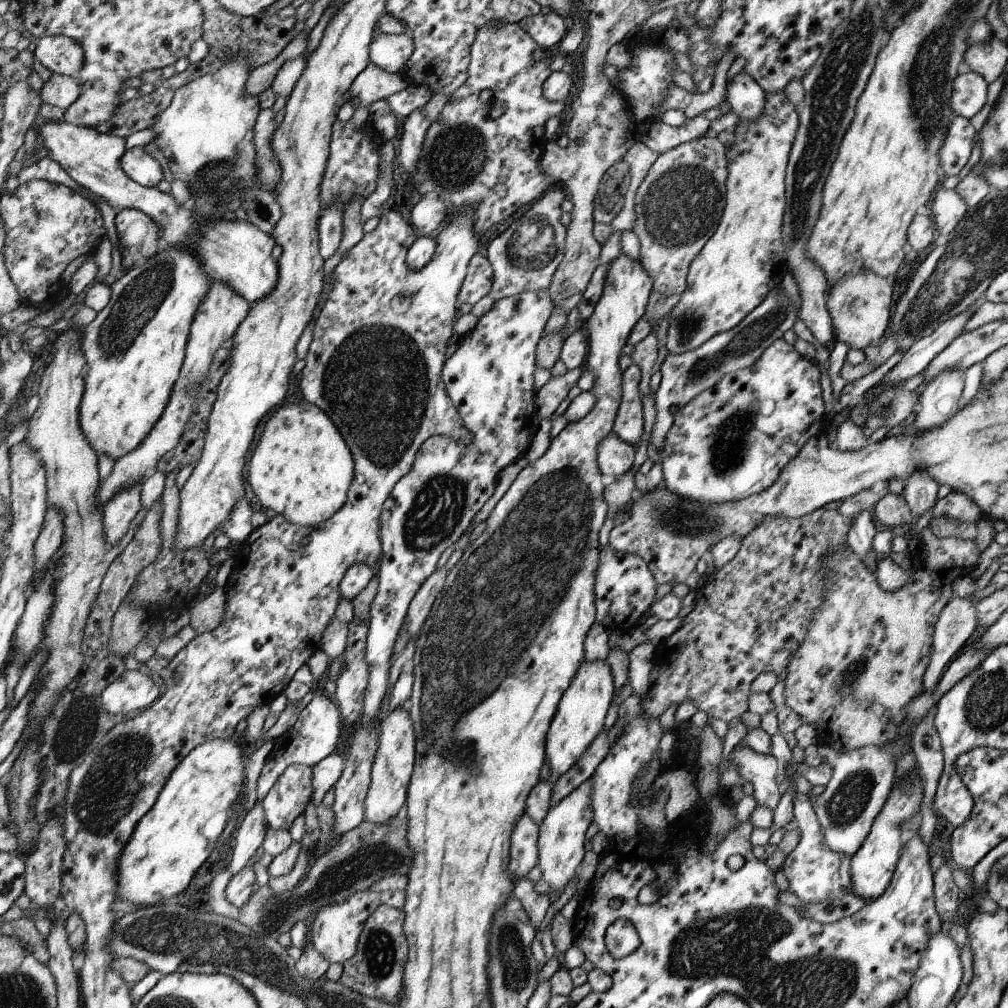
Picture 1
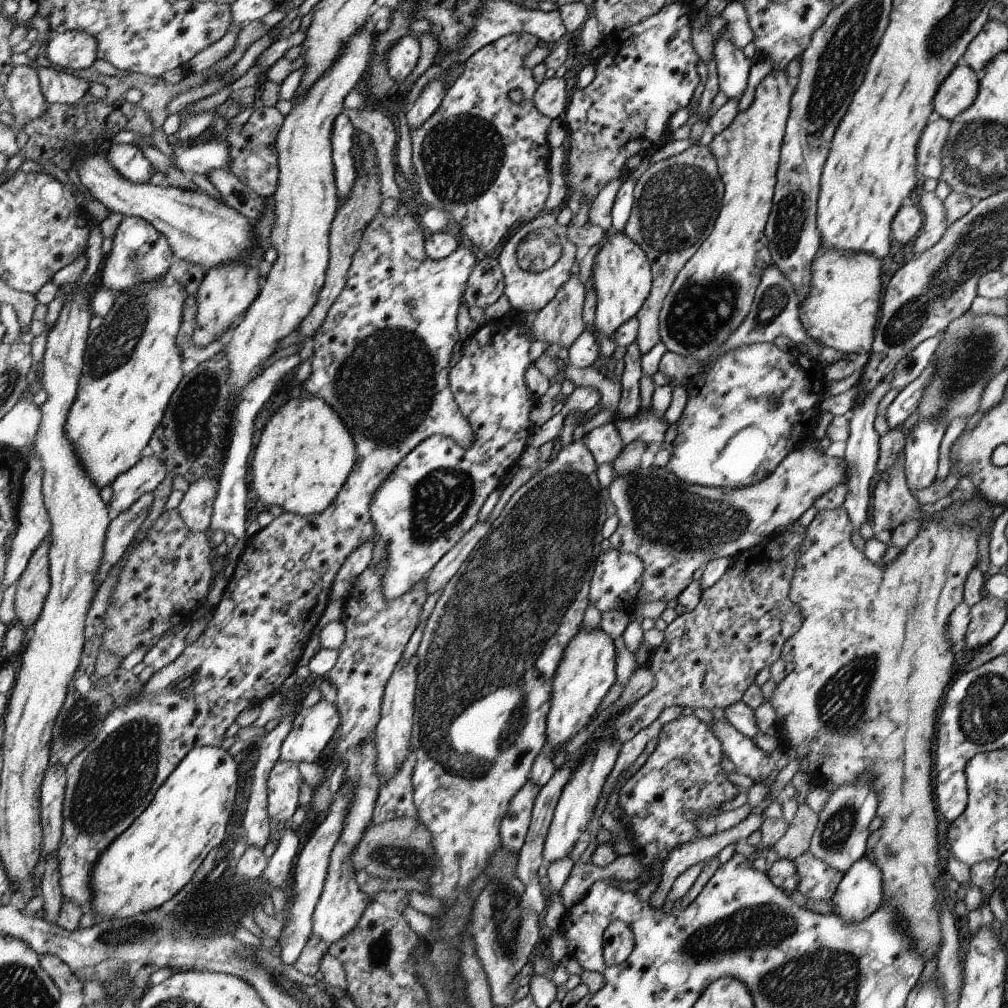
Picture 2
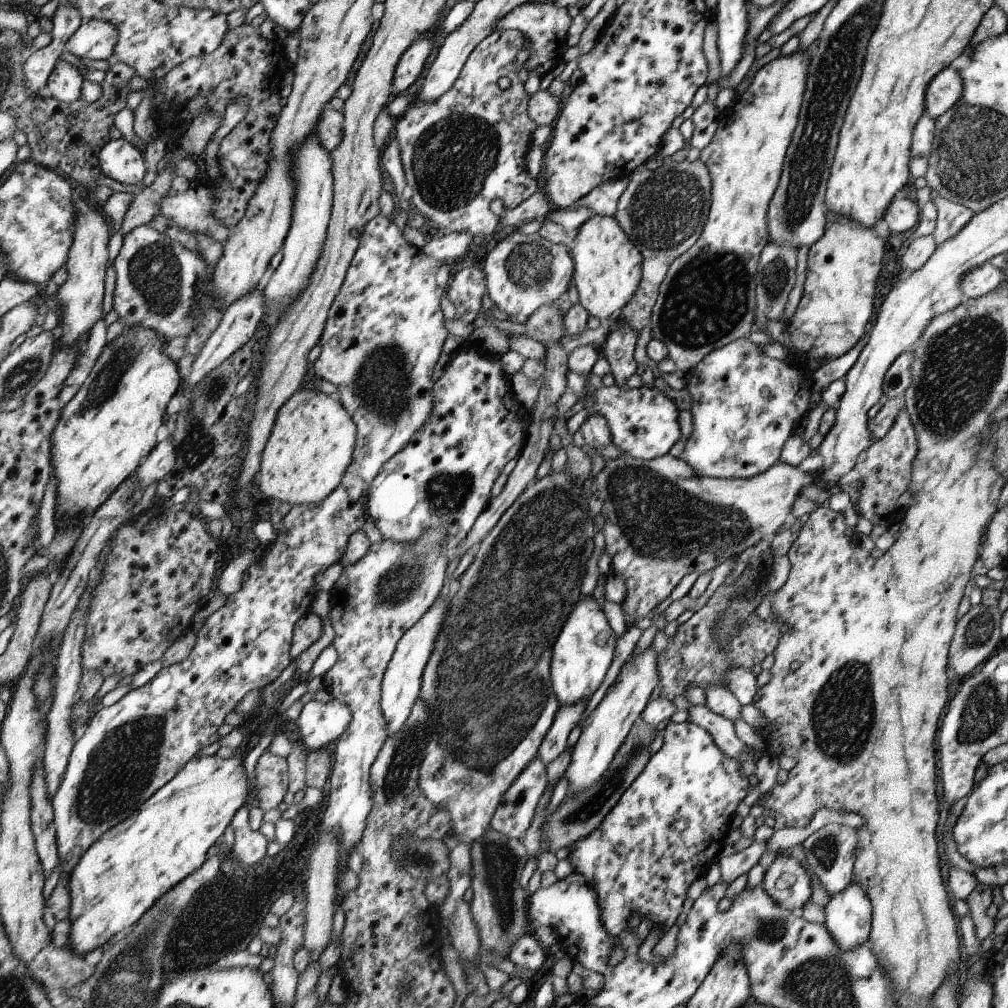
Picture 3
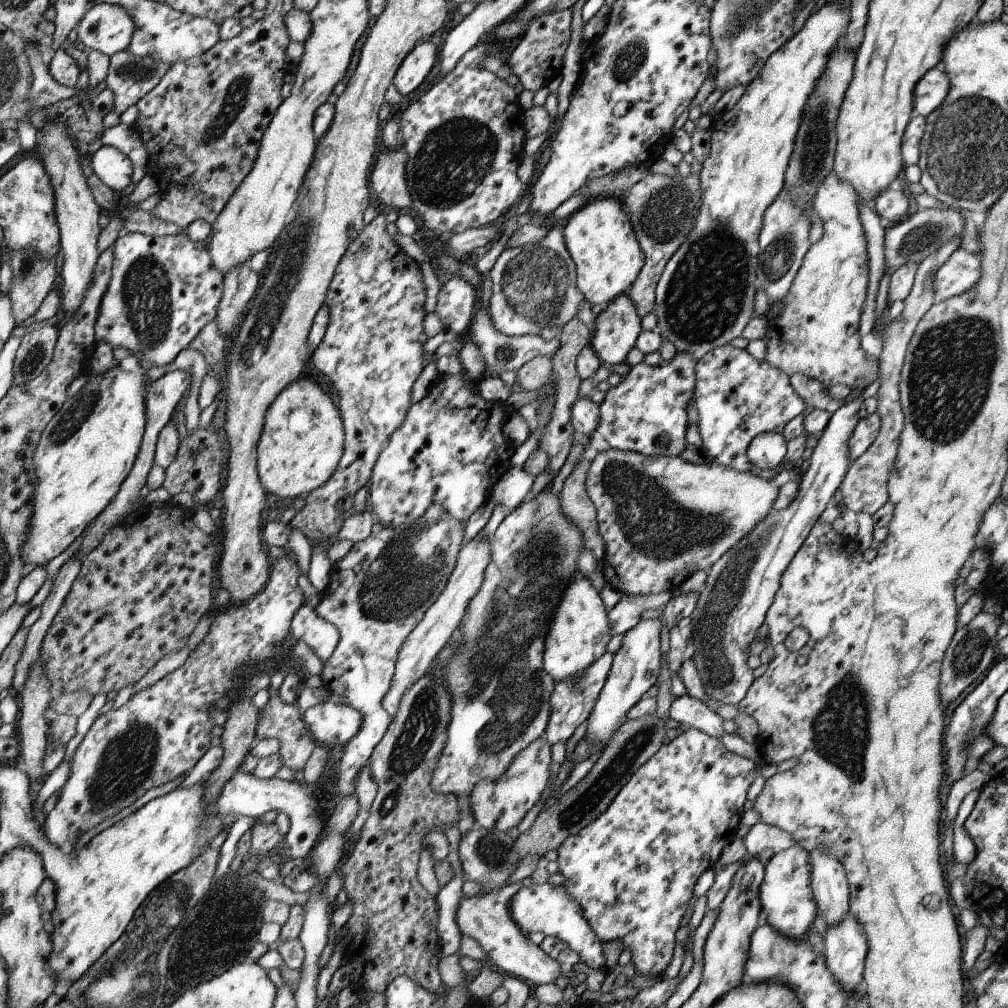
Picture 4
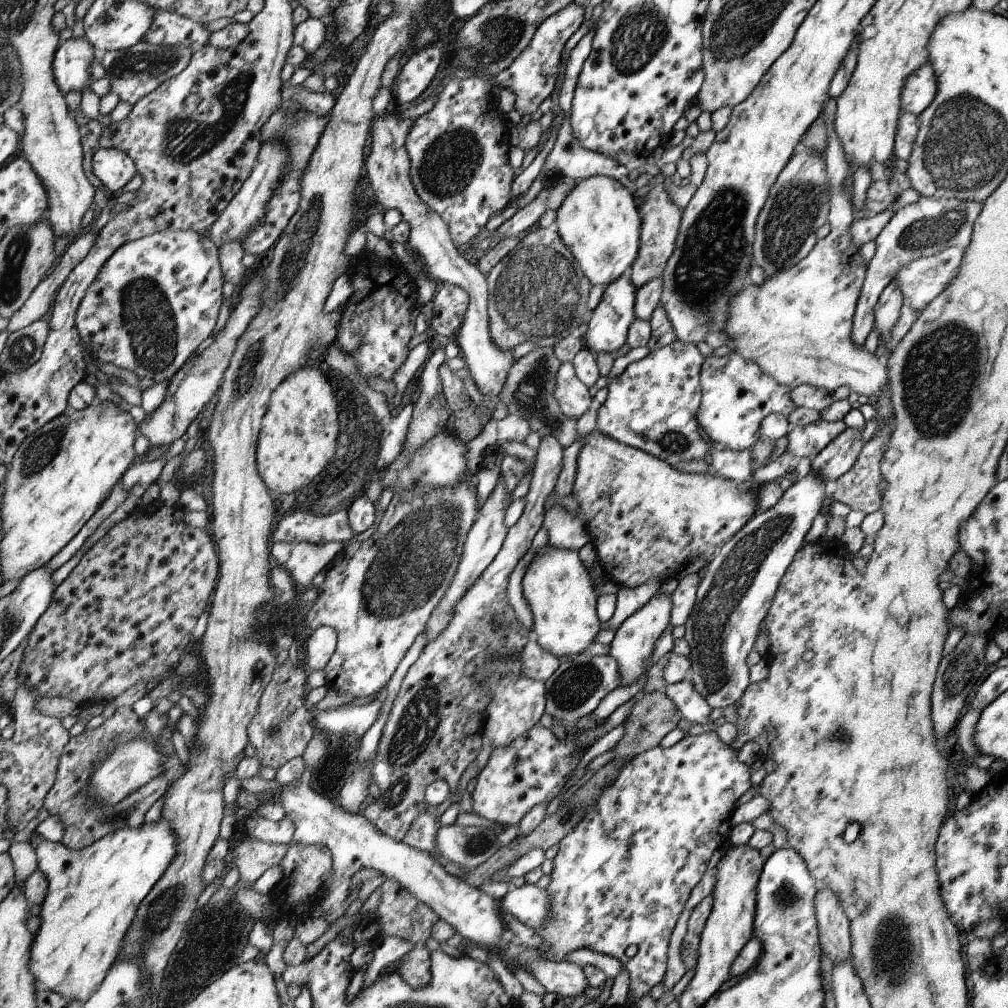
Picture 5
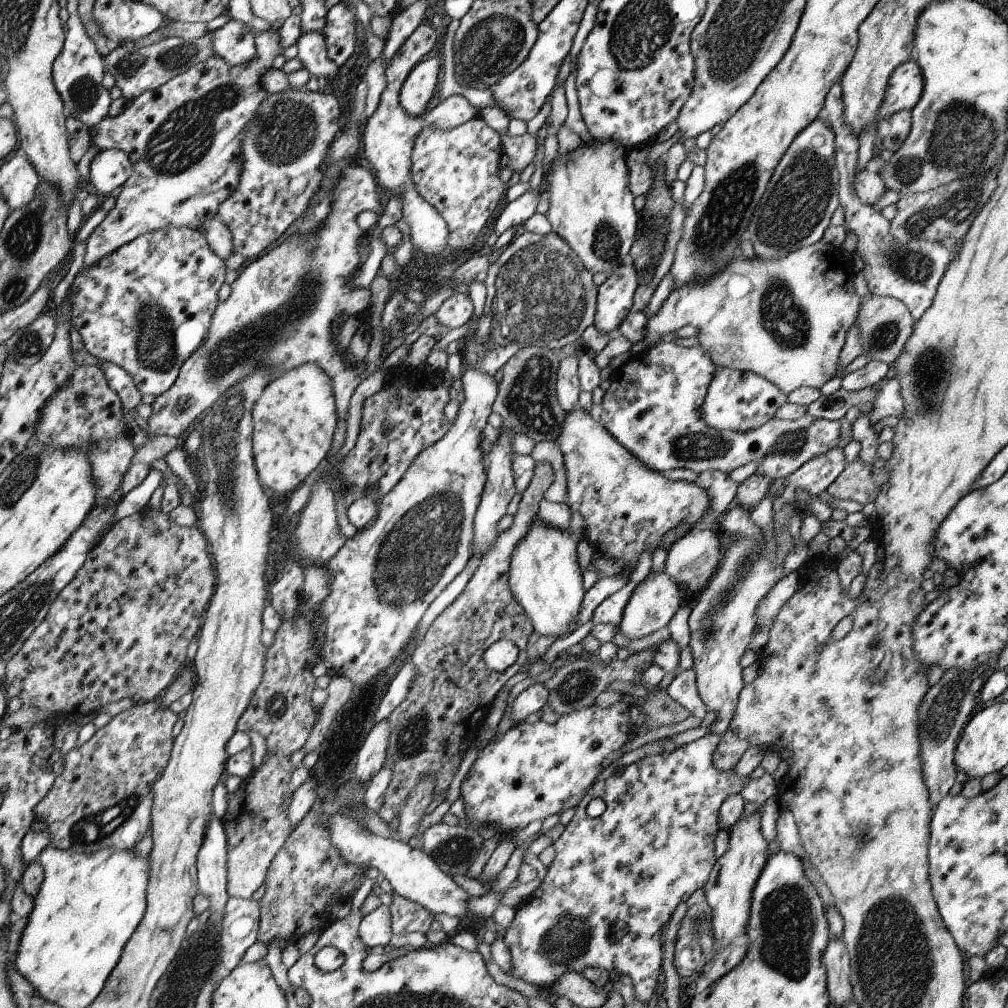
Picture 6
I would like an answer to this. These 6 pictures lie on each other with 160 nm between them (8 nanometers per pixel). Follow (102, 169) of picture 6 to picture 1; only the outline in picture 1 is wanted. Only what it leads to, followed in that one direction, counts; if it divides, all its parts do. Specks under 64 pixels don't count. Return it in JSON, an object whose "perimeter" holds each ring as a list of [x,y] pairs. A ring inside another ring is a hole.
{"perimeter":[[[142,147],[126,149],[122,166],[125,173],[142,186],[156,187],[158,182],[163,180],[159,162],[148,155]]]}

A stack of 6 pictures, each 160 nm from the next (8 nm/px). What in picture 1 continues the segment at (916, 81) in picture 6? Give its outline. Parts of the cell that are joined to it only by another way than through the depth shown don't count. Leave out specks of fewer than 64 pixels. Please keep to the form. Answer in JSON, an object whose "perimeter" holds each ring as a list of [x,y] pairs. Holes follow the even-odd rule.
{"perimeter":[[[974,71],[959,74],[953,80],[952,108],[956,116],[970,119],[986,102],[988,83]]]}

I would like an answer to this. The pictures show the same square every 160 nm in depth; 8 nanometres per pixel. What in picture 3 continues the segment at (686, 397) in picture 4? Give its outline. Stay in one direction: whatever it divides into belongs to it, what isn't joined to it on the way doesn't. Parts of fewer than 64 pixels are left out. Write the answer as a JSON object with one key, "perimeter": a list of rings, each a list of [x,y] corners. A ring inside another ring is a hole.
{"perimeter":[[[566,372],[567,388],[574,394],[581,396],[591,394],[595,398],[594,405],[590,409],[582,409],[569,420],[567,420],[568,433],[571,436],[579,431],[580,426],[590,414],[600,414],[606,418],[612,443],[622,452],[640,460],[650,460],[650,458],[661,458],[680,440],[680,424],[678,424],[678,408],[668,396],[664,400],[664,394],[658,388],[647,388],[640,386],[640,389],[618,388],[613,386],[598,386],[592,390],[586,382],[588,374],[575,374]]]}

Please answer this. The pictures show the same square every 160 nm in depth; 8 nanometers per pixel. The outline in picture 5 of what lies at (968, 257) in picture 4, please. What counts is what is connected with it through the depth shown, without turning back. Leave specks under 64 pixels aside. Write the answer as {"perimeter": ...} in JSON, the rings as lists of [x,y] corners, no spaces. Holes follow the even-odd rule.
{"perimeter":[[[958,247],[946,248],[934,256],[912,260],[896,272],[893,282],[898,282],[904,298],[914,310],[924,310],[928,304],[956,280],[965,250]]]}

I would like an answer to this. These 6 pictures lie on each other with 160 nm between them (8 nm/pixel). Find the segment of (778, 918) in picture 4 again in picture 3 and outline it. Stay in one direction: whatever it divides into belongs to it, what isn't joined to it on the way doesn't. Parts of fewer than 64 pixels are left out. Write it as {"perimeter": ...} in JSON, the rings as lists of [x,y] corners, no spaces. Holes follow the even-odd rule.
{"perimeter":[[[778,855],[763,879],[766,892],[784,908],[800,912],[811,899],[812,880],[806,868],[790,856]]]}

